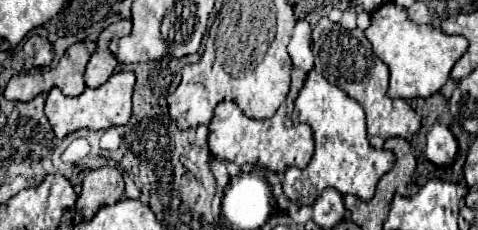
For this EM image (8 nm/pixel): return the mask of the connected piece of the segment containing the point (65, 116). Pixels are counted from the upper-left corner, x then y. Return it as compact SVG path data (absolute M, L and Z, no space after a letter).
M132 71L114 73L102 87L86 89L78 97L66 97L58 87L54 87L46 97L46 117L58 139L64 139L68 133L78 129L110 129L112 125L126 125L132 117L132 91L136 75Z

